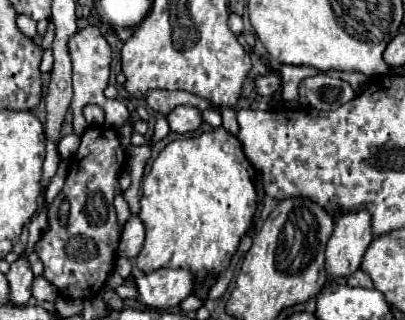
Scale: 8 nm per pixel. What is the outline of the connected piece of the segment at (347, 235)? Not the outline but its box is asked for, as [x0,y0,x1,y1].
[326,210,370,278]

